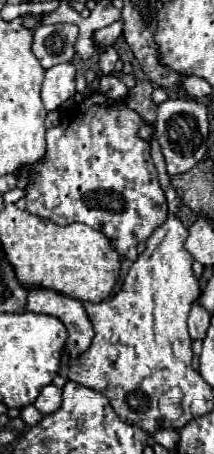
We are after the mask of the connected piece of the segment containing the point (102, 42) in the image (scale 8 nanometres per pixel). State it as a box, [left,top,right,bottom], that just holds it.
[93,20,123,46]

